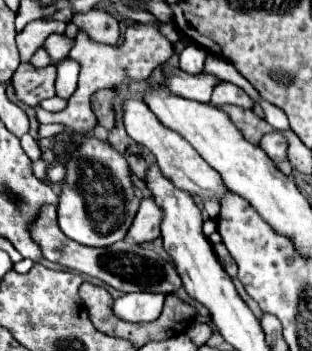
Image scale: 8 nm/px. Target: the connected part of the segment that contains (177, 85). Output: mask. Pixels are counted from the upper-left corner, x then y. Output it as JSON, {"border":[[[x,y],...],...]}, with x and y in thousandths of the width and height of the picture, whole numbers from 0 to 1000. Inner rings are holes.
{"border":[[[526,188],[526,239],[558,256],[558,268],[577,268],[590,279],[615,279],[647,293],[673,291],[679,256],[712,228],[679,211],[590,211],[583,199],[564,199],[551,188]]]}

